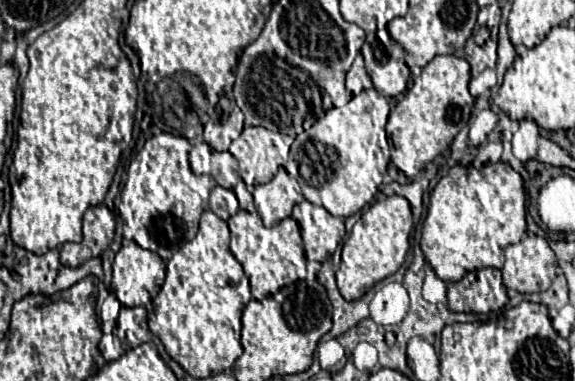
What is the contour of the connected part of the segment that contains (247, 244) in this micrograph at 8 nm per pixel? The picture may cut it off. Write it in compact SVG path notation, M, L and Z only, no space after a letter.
M239 210L227 220L227 224L231 230L231 252L243 266L251 282L251 296L255 300L263 300L265 296L275 294L279 288L305 278L307 260L299 234L299 224L293 218L285 218L277 226L265 228L257 214Z

